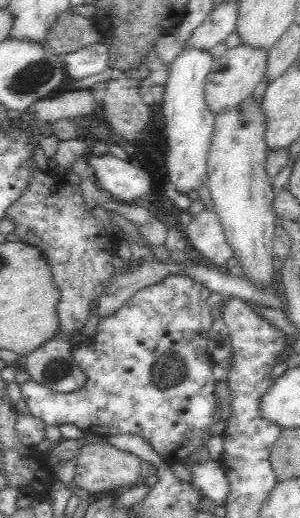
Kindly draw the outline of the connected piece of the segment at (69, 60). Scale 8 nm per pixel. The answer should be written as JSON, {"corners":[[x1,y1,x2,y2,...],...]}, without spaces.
{"corners":[[97,43,64,54,64,73,72,79,103,73,109,65,108,53,105,43]]}

